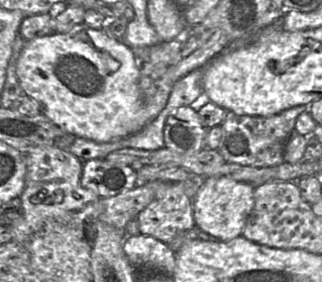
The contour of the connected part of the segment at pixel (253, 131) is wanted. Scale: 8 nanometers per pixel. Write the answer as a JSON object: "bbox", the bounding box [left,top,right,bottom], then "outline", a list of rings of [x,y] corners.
{"bbox":[218,110,290,167],"outline":[[[227,110],[221,127],[223,137],[218,151],[226,162],[269,167],[284,161],[284,150],[290,137],[290,127],[280,113],[272,116],[250,116],[238,115]]]}

